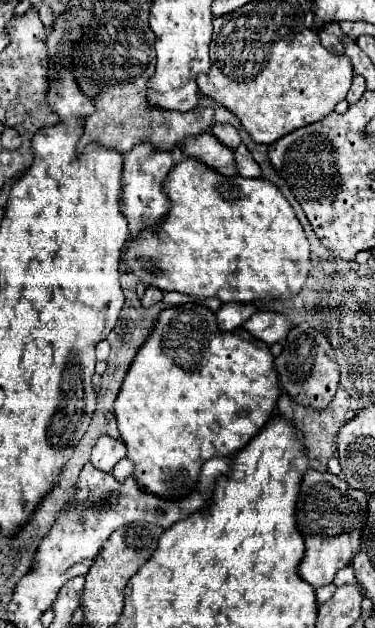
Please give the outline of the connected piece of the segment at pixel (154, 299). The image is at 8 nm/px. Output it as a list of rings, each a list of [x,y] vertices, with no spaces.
[[[148,287],[146,293],[144,293],[144,297],[140,299],[140,305],[142,305],[142,307],[150,307],[150,305],[162,301],[162,295],[164,295],[164,293],[160,293],[160,289],[156,289],[156,287]]]

